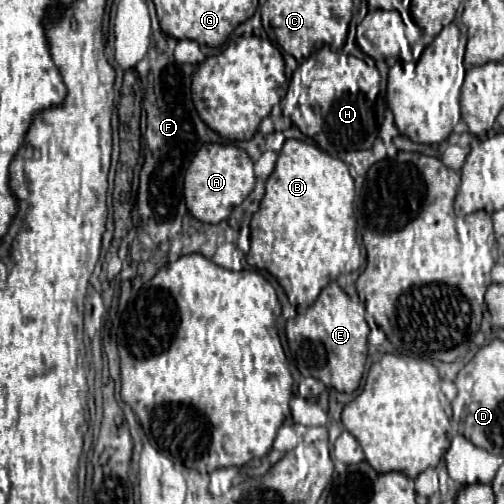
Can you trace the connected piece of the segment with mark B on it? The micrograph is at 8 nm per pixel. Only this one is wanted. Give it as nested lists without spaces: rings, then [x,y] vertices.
[[[288,139],[278,155],[276,167],[266,181],[266,193],[260,209],[250,223],[250,250],[248,263],[272,273],[288,293],[292,305],[312,305],[318,293],[342,273],[352,273],[363,265],[362,246],[357,240],[354,219],[354,179],[348,165],[338,157],[320,151],[315,144],[299,139]]]

